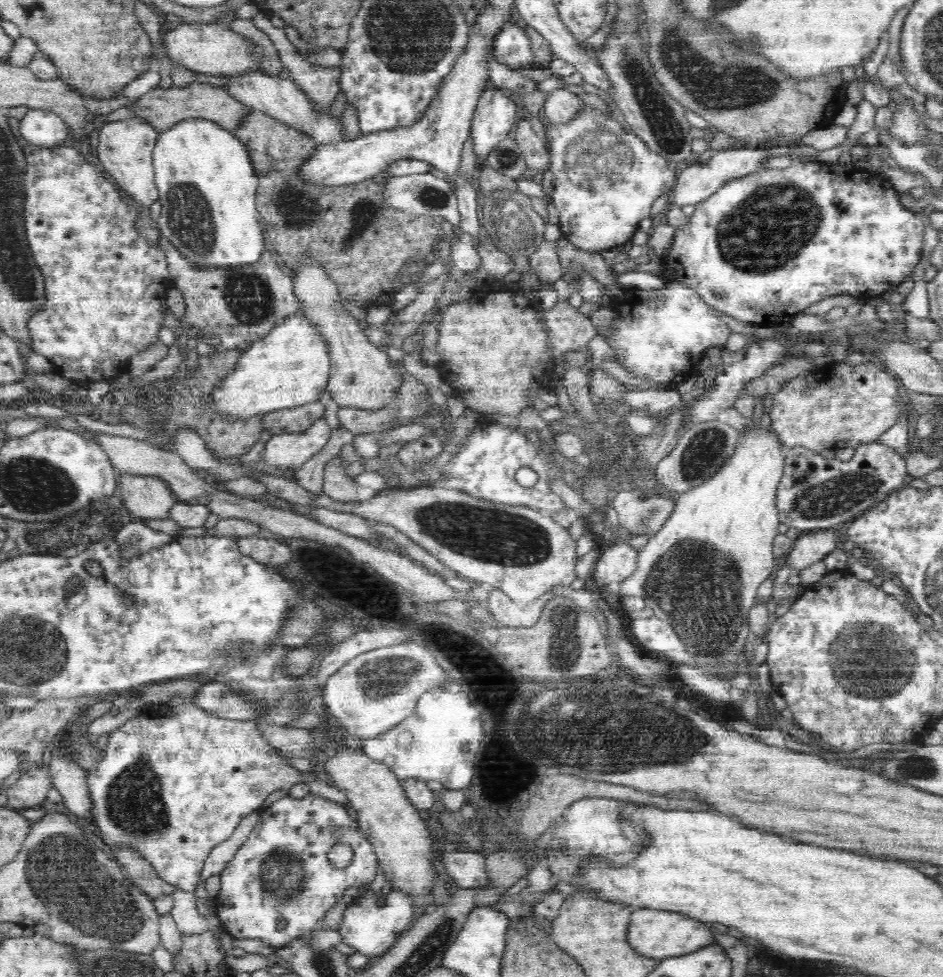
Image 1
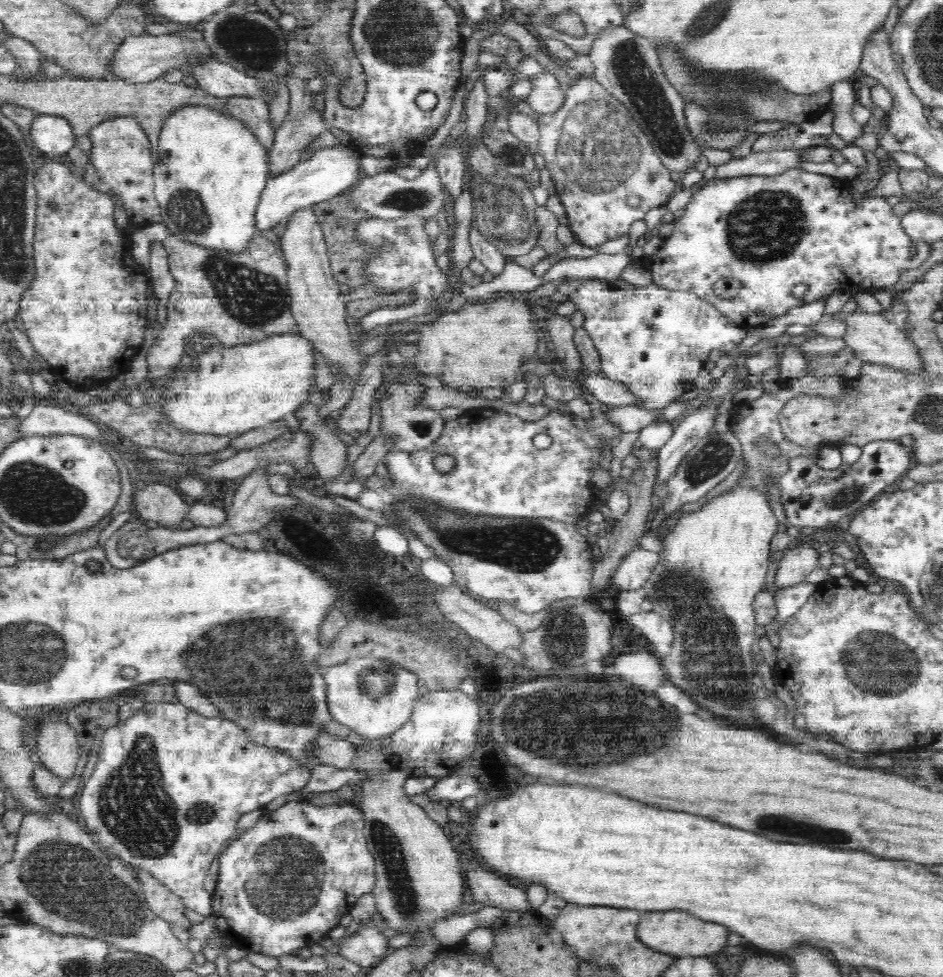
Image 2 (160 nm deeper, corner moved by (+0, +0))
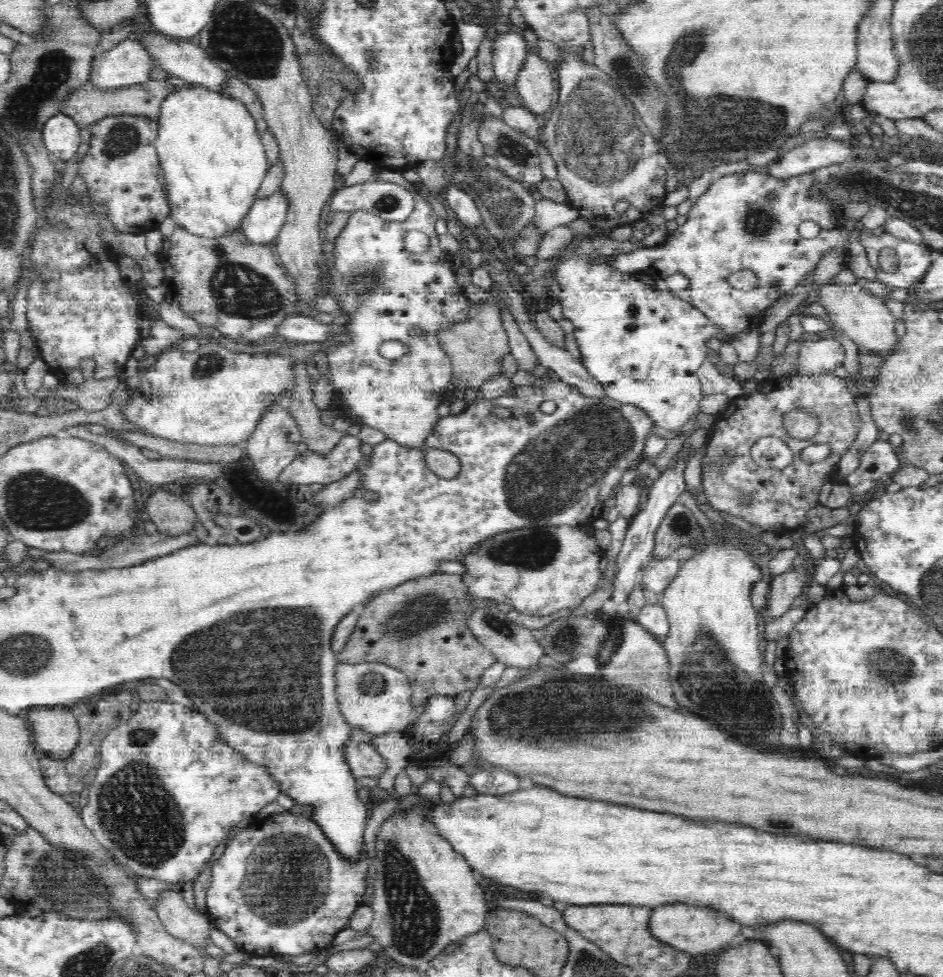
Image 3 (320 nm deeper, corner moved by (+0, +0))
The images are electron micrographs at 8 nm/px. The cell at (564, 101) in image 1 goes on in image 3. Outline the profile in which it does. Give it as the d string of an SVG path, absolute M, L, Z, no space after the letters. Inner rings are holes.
M533 48L529 49L523 60L513 86L524 101L524 106L536 116L541 117L552 106L554 78L551 65Z

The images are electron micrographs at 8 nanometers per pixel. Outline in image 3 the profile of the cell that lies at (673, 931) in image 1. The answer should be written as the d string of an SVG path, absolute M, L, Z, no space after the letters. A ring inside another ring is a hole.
M658 905L652 909L647 928L659 941L690 953L691 956L704 954L712 950L722 950L740 940L742 925L726 914L718 914L718 910L706 910L702 906Z

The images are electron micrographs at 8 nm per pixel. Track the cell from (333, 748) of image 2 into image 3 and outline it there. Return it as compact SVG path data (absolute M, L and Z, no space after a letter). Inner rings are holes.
M349 740L345 747L345 756L355 778L382 776L388 763L371 743Z

